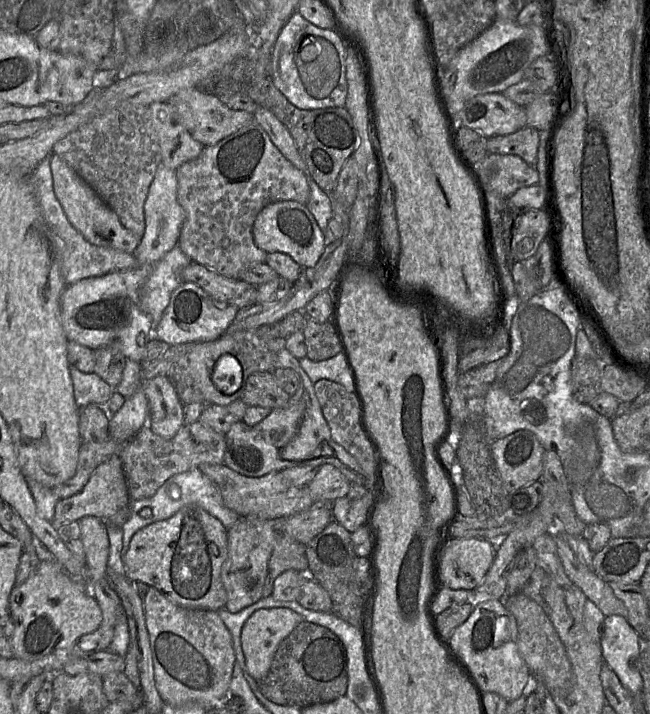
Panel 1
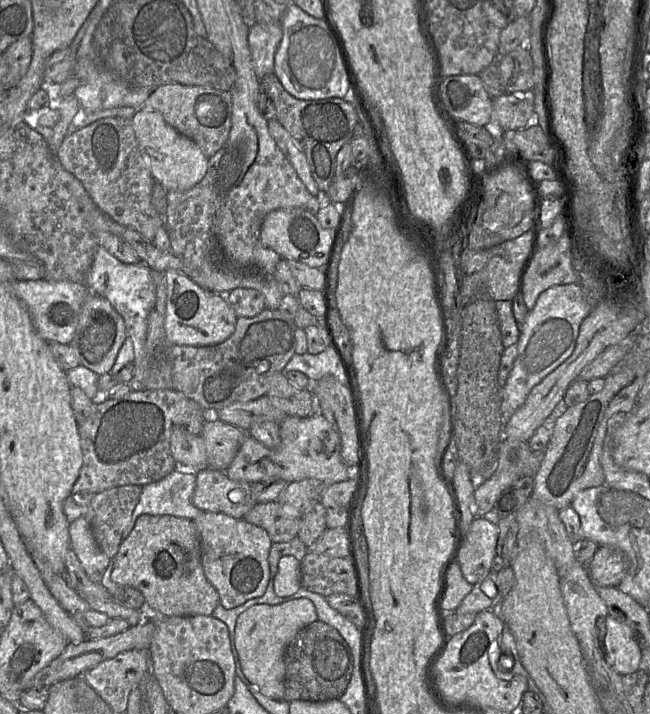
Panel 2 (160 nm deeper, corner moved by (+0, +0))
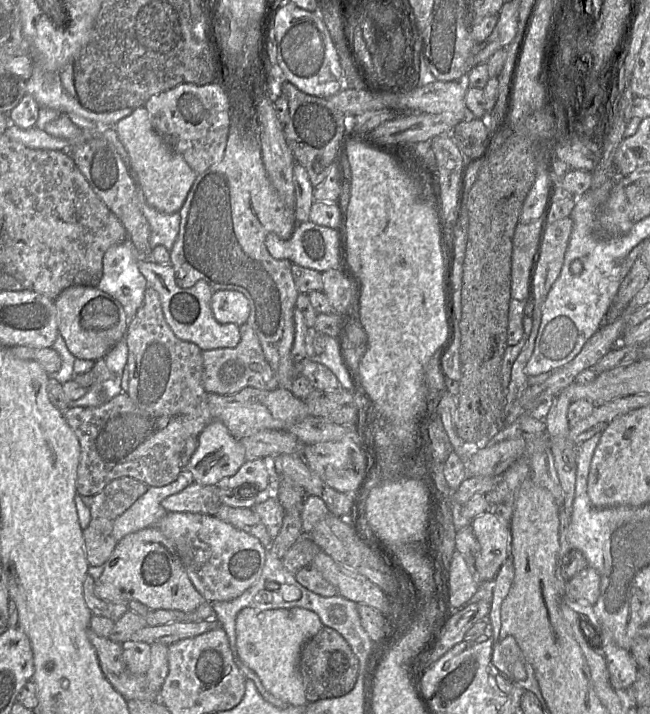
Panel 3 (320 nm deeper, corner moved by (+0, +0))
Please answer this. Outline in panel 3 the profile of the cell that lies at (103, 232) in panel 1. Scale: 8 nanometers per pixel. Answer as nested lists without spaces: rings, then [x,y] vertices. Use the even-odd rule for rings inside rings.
[[[140,257],[138,268],[147,280],[147,286],[159,294],[164,318],[177,338],[197,345],[202,351],[234,347],[238,344],[240,326],[235,323],[220,323],[213,316],[211,310],[213,290],[209,284],[199,280],[192,287],[182,288],[175,281],[171,263],[156,263],[150,257]]]

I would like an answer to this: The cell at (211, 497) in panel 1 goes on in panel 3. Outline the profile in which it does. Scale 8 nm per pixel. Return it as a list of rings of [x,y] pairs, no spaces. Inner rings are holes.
[[[184,468],[172,483],[161,486],[149,486],[146,493],[139,497],[125,512],[116,518],[113,524],[113,537],[119,542],[126,535],[153,526],[167,514],[161,502],[176,494],[192,483],[190,474]]]

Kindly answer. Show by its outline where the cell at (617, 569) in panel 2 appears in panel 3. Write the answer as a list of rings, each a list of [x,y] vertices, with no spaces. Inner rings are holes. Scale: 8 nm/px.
[[[587,566],[568,580],[565,596],[582,605],[593,606],[598,599],[599,590],[600,576],[594,568]]]

